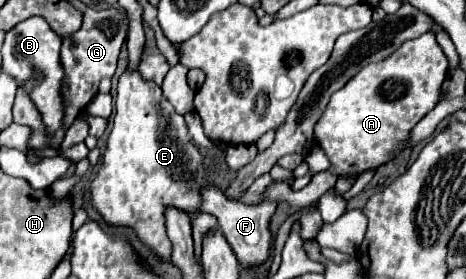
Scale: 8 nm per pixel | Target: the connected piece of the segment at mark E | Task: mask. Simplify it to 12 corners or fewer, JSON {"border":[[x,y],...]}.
{"border":[[137,68],[117,82],[91,184],[109,224],[169,260],[163,208],[207,180],[183,116]]}

